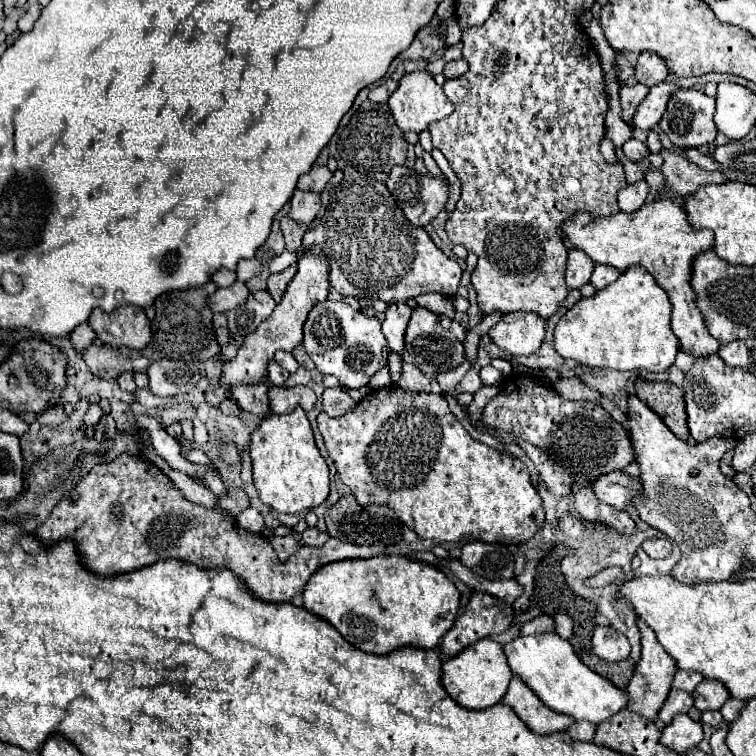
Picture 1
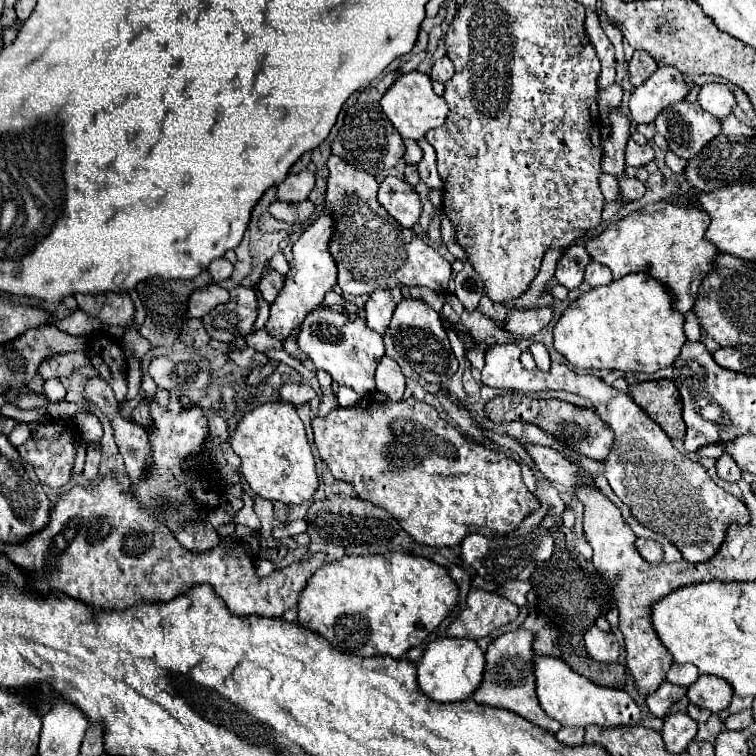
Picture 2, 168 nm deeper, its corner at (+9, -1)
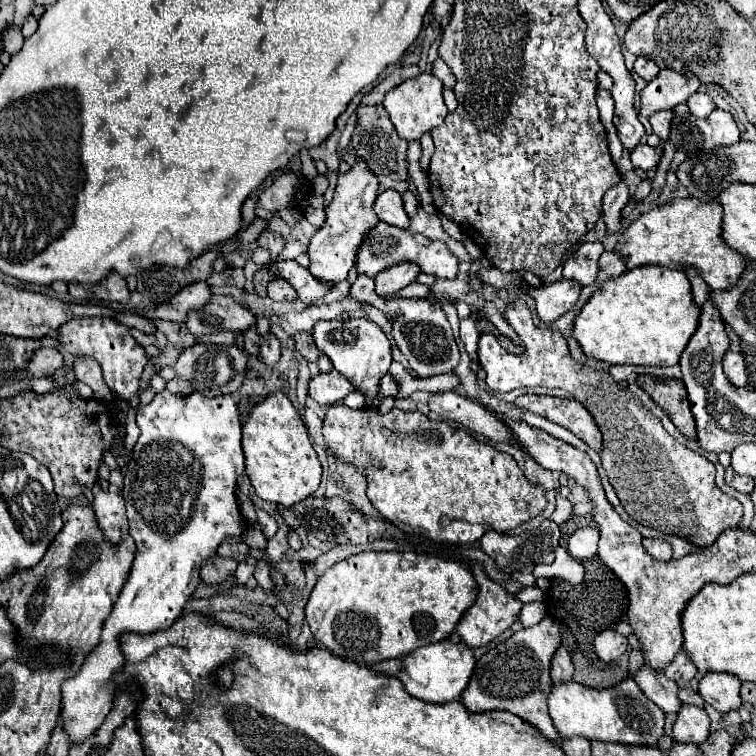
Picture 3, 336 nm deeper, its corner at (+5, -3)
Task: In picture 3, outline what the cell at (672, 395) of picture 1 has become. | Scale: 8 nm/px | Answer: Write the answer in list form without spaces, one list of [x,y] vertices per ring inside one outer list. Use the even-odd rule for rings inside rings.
[[[639,375],[637,383],[669,415],[669,419],[675,423],[675,427],[685,437],[697,439],[695,419],[693,419],[691,409],[689,409],[687,389],[685,389],[685,385],[683,385],[681,379],[657,379],[657,377]]]

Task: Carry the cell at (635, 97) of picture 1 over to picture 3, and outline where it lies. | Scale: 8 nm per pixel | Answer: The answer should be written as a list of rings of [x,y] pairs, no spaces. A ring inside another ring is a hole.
[[[625,181],[615,185],[605,193],[605,203],[603,203],[603,221],[605,221],[605,233],[613,235],[621,231],[621,209],[629,203],[629,191]]]

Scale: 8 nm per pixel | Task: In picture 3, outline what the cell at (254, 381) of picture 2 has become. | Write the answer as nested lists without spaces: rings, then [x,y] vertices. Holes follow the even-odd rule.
[[[267,333],[265,339],[261,339],[261,359],[267,363],[267,365],[273,365],[279,361],[281,357],[281,343],[279,339],[273,335],[273,333]]]

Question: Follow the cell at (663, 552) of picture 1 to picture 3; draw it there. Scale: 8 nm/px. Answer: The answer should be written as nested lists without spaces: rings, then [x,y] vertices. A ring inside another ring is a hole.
[[[643,539],[643,547],[647,553],[659,561],[669,561],[671,559],[671,545],[661,539]]]

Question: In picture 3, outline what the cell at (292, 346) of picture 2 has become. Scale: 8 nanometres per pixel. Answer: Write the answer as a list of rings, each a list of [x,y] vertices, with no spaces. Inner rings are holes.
[[[295,333],[293,335],[295,339],[295,347],[297,351],[307,359],[307,361],[317,361],[319,357],[319,349],[315,347],[315,341],[313,341],[313,335],[311,333]]]

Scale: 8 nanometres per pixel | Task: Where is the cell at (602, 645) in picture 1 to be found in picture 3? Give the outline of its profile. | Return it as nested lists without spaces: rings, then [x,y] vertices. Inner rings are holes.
[[[613,629],[601,631],[601,633],[595,637],[595,653],[597,653],[599,659],[603,659],[603,661],[607,661],[607,663],[617,661],[627,649],[629,649],[627,637],[615,633]]]

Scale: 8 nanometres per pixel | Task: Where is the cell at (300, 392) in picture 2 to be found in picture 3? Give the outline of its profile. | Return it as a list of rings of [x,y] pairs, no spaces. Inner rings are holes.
[[[335,369],[329,373],[321,373],[309,381],[309,395],[321,405],[343,401],[349,393],[359,393],[359,389]]]

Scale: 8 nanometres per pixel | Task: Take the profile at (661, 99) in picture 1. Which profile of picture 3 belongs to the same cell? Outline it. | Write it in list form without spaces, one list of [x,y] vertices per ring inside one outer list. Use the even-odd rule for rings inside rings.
[[[661,69],[659,75],[643,89],[639,113],[649,117],[655,111],[673,109],[677,103],[685,103],[693,93],[697,93],[699,85],[701,81],[691,73]]]

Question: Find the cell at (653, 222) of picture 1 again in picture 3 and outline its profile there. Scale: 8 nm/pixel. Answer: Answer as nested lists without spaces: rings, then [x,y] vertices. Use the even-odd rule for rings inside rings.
[[[695,197],[673,199],[639,215],[627,227],[627,233],[621,235],[615,251],[627,259],[627,269],[643,265],[661,265],[669,269],[695,267],[711,289],[731,289],[739,283],[747,259],[723,241],[721,219],[723,207],[719,201],[699,201]]]

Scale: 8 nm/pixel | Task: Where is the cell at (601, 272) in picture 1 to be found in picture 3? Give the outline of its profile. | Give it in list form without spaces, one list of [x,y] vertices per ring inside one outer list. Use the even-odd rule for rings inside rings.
[[[605,251],[605,253],[601,255],[601,259],[599,259],[599,265],[601,265],[601,269],[603,269],[607,275],[611,275],[611,277],[617,277],[617,275],[625,273],[623,257],[621,257],[619,253],[615,253],[615,251]]]

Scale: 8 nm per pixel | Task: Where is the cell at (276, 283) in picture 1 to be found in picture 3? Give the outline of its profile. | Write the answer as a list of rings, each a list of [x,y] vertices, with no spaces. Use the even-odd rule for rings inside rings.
[[[273,279],[267,289],[269,289],[269,297],[275,301],[295,301],[297,299],[297,291],[285,279]]]

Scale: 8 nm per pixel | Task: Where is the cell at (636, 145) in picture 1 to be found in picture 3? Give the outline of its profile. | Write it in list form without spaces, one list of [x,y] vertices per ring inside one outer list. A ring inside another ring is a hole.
[[[643,143],[643,145],[635,147],[635,151],[631,153],[631,161],[633,161],[633,167],[649,171],[649,169],[657,167],[661,155],[663,155],[663,147],[651,147],[651,145]]]

